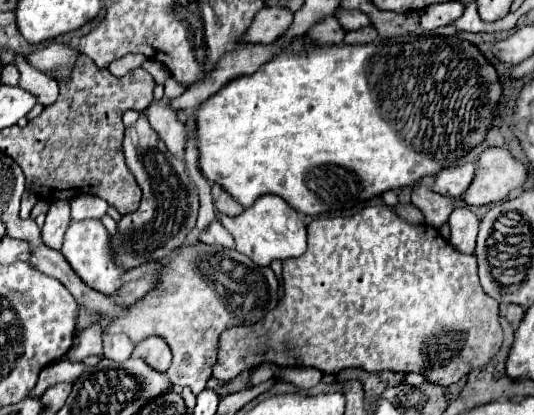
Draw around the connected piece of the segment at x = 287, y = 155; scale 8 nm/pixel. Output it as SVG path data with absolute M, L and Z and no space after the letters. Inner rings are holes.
M404 35L404 37L392 37L392 39L380 39L380 53L376 43L366 43L366 45L332 45L326 49L316 49L308 51L306 55L290 55L290 53L280 53L272 57L268 63L264 63L256 73L238 77L224 85L218 93L208 97L196 115L196 127L198 127L198 149L200 149L200 169L204 177L210 181L216 181L222 185L236 201L240 201L244 207L250 207L260 195L274 193L278 197L284 197L298 213L318 217L322 213L332 213L332 211L346 211L364 205L372 197L382 195L388 189L402 189L402 187L412 187L426 175L436 175L444 167L450 167L468 151L478 147L494 121L498 101L502 97L502 81L496 71L496 67L482 55L482 51L460 37L442 37L442 35ZM376 55L376 65L372 65L372 73L368 73L368 63ZM370 83L376 85L376 93L380 93L380 105L372 93Z

